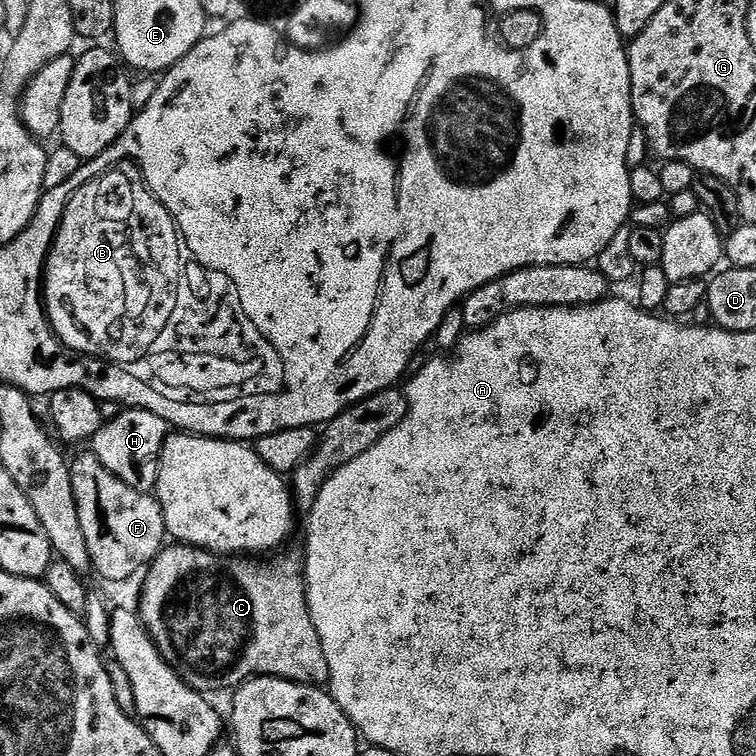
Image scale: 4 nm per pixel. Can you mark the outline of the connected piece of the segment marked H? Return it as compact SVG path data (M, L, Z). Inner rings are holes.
M130 408L121 410L115 418L101 424L98 434L94 434L90 442L90 452L98 458L98 462L102 462L102 466L106 466L106 470L110 470L110 474L126 482L126 486L151 493L156 486L160 455L169 435L169 424L158 418L158 414L150 414L141 408Z

